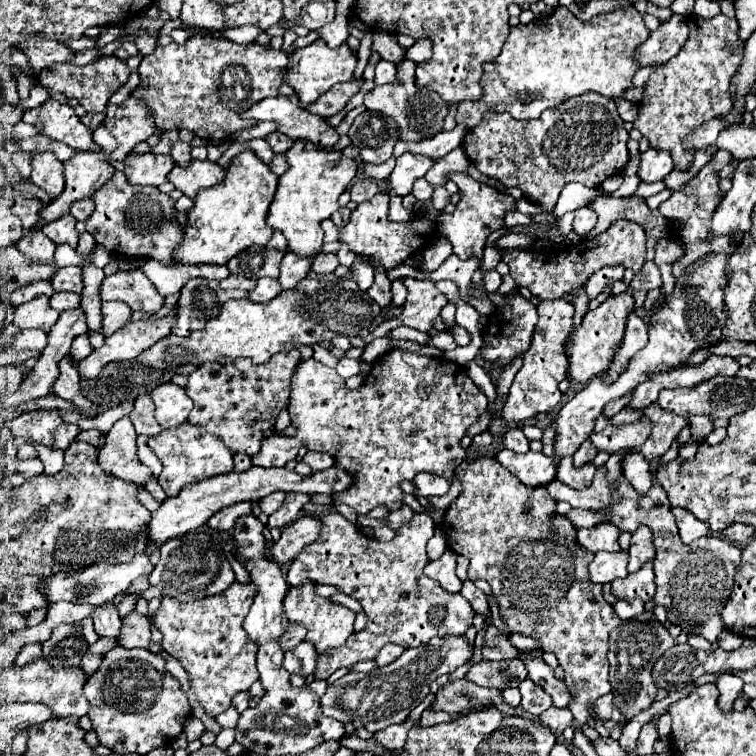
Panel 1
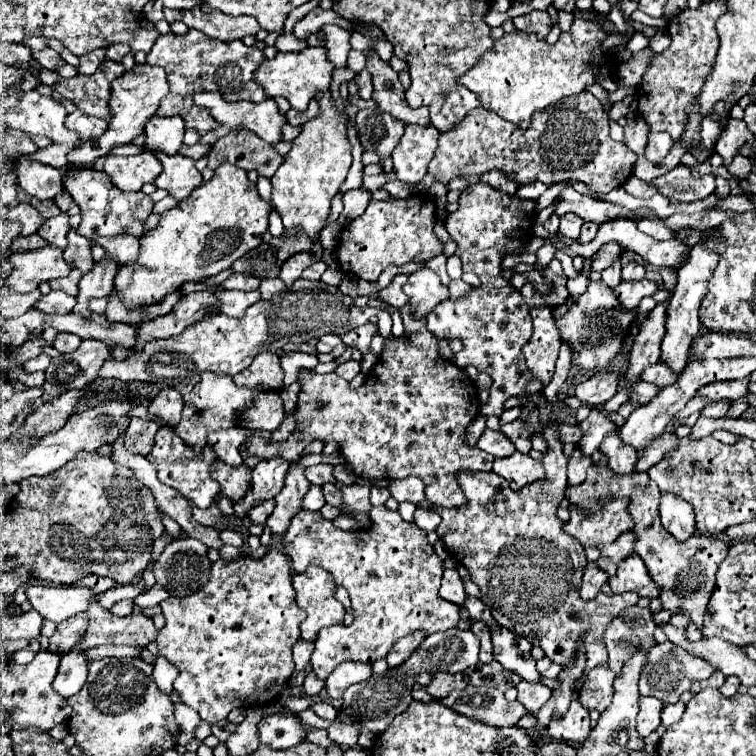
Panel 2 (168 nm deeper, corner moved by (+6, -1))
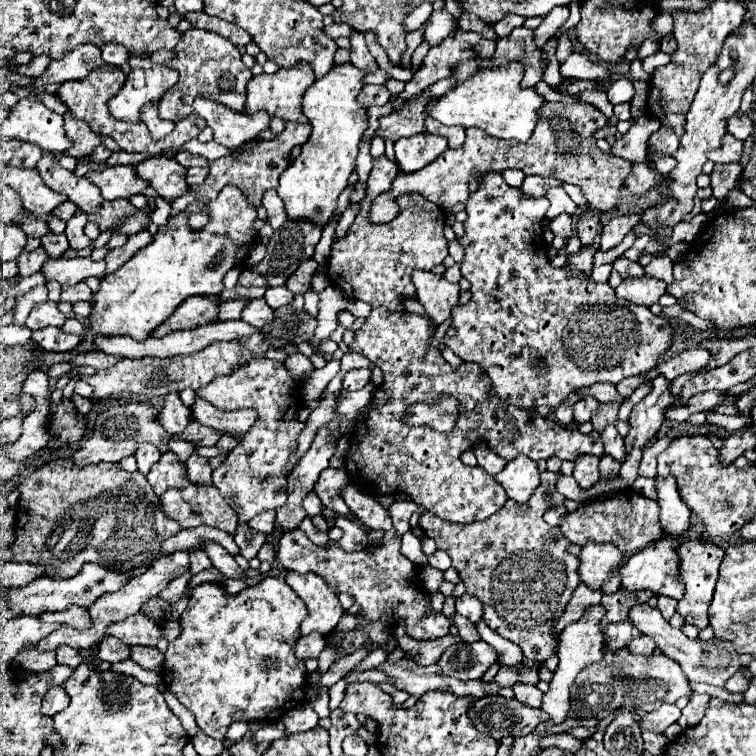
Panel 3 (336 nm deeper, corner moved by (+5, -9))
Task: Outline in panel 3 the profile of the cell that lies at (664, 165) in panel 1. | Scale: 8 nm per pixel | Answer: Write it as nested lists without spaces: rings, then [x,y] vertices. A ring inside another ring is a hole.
[[[662,127],[662,129],[658,129],[658,131],[650,137],[648,145],[650,145],[652,153],[672,155],[672,153],[676,153],[676,149],[678,149],[678,137],[674,135],[672,129],[664,129],[664,127]]]

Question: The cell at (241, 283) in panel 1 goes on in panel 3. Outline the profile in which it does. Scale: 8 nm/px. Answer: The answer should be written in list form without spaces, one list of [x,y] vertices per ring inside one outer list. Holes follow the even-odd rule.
[[[243,269],[238,278],[238,283],[244,287],[250,286],[267,286],[266,280],[262,279],[260,275],[256,275],[256,273],[252,273],[252,271],[248,271],[248,269]]]

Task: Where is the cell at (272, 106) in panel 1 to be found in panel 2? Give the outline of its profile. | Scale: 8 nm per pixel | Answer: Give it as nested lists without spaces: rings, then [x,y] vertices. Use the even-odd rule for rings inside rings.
[[[203,91],[203,93],[195,93],[195,103],[197,103],[197,105],[205,105],[205,107],[209,109],[209,113],[213,115],[213,119],[219,123],[217,129],[205,133],[205,135],[199,139],[201,143],[211,143],[211,145],[213,145],[217,139],[225,137],[225,135],[231,133],[233,129],[243,127],[243,129],[247,129],[247,131],[253,131],[253,133],[255,133],[257,137],[261,137],[263,141],[275,145],[275,143],[281,141],[281,127],[287,123],[287,121],[285,121],[285,115],[279,113],[277,103],[275,103],[273,99],[267,99],[267,101],[263,101],[263,103],[249,103],[249,101],[233,101],[233,103],[231,103],[231,101],[225,101],[225,99],[221,97],[221,93],[217,93],[217,91]]]

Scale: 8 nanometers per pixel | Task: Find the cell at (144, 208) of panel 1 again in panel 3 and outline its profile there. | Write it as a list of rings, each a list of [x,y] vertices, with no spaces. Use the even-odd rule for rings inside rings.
[[[44,153],[42,159],[38,161],[36,169],[40,171],[44,183],[46,183],[50,189],[54,189],[54,191],[66,195],[72,203],[76,203],[76,207],[80,207],[80,209],[88,215],[88,219],[98,225],[100,231],[112,231],[112,233],[116,233],[116,235],[134,235],[134,233],[142,231],[142,229],[150,223],[148,211],[136,209],[136,207],[134,207],[130,201],[126,201],[126,199],[106,201],[106,199],[100,195],[100,189],[96,189],[96,185],[92,185],[86,177],[76,177],[72,171],[60,167],[52,153]]]

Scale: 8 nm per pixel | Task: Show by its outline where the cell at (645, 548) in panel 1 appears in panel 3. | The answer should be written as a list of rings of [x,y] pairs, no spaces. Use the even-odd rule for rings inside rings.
[[[586,543],[580,553],[580,579],[590,589],[602,589],[604,581],[608,581],[614,569],[624,561],[624,555],[612,543]]]

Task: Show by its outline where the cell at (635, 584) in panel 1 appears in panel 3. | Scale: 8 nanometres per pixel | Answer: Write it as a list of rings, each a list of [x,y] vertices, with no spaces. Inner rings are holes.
[[[678,537],[662,539],[652,547],[644,547],[634,553],[622,567],[620,567],[620,589],[624,591],[652,591],[654,595],[668,595],[676,601],[684,597],[684,585],[678,581],[678,557],[676,547],[680,545]]]

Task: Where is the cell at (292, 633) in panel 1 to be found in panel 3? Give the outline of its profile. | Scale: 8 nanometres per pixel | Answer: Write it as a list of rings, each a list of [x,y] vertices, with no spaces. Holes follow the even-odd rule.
[[[264,577],[258,585],[252,585],[252,587],[246,587],[242,589],[238,595],[230,595],[226,591],[224,585],[220,583],[202,583],[198,585],[194,591],[192,591],[192,597],[188,601],[188,607],[186,611],[180,615],[180,627],[182,627],[182,633],[172,639],[168,643],[168,649],[166,649],[166,661],[164,661],[164,671],[166,671],[170,681],[168,681],[168,689],[176,695],[176,699],[184,705],[188,711],[194,713],[196,717],[196,723],[198,727],[214,737],[214,739],[224,739],[226,735],[226,729],[230,723],[234,721],[276,721],[280,719],[286,711],[302,705],[306,701],[304,697],[304,691],[306,691],[306,667],[300,659],[296,659],[294,655],[294,645],[300,637],[300,623],[304,621],[304,617],[308,617],[308,609],[306,605],[300,601],[300,597],[296,597],[296,593],[292,593],[292,589],[288,589],[286,581],[282,577]]]

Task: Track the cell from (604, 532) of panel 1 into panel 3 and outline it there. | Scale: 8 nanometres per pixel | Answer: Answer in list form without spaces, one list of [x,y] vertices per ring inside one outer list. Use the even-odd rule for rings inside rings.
[[[622,491],[602,501],[590,501],[580,505],[574,513],[568,513],[568,517],[560,523],[560,531],[570,543],[576,543],[580,547],[586,545],[588,541],[614,543],[620,547],[620,551],[626,557],[630,557],[638,549],[662,537],[658,513],[660,513],[660,507],[656,505],[656,501],[646,499],[634,491]]]

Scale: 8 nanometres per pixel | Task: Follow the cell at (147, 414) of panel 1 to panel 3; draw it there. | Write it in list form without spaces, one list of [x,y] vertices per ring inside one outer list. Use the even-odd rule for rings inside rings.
[[[144,443],[144,445],[140,445],[140,449],[136,449],[136,455],[134,457],[138,461],[138,471],[142,475],[146,475],[150,471],[150,467],[160,459],[160,451],[152,443]]]

